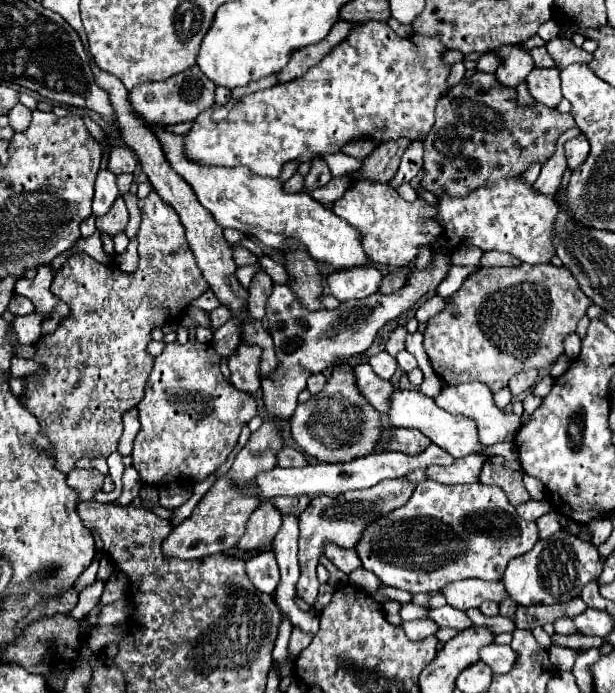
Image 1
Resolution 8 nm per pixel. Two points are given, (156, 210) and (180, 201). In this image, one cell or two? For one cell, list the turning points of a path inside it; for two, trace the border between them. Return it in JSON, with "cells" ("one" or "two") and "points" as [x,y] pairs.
{"cells":"two","points":[[154,190],[166,204],[172,206],[178,213],[185,228],[189,249],[194,253],[198,268],[200,268],[204,278]]}

